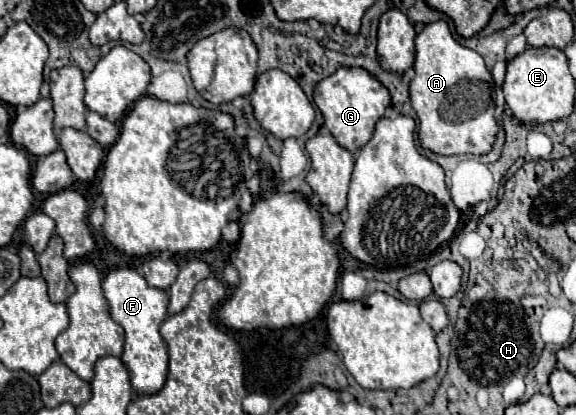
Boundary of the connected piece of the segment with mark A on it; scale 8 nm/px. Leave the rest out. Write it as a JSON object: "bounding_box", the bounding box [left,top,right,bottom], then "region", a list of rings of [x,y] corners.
{"bounding_box":[409,21,499,155],"region":[[[435,21],[415,39],[415,77],[409,85],[411,105],[419,117],[419,141],[425,149],[439,155],[487,155],[499,133],[495,119],[495,81],[483,57],[461,45],[447,21]]]}

